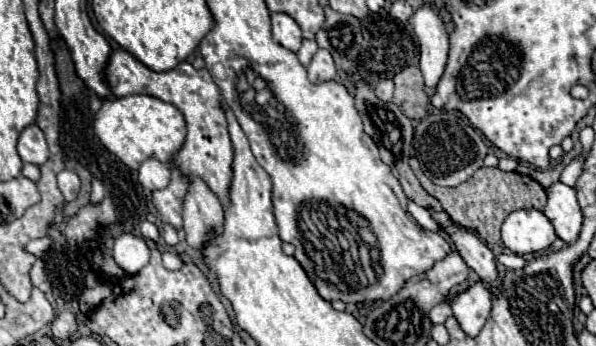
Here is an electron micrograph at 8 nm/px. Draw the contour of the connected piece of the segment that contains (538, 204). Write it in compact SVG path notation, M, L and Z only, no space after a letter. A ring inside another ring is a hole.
M411 156L409 164L411 164L411 170L415 172L415 176L419 178L419 182L423 184L423 188L443 204L445 212L459 226L463 226L467 230L475 230L479 234L479 238L485 240L489 246L495 246L497 242L501 242L499 228L501 228L501 222L507 218L509 212L521 210L521 208L523 210L531 210L531 208L543 210L545 208L547 196L545 196L543 186L537 184L533 178L523 176L519 172L503 172L499 168L487 168L487 166L483 166L467 182L459 184L457 188L441 188L441 186L435 186L423 174L423 170L419 168L419 162L415 160L415 156Z

